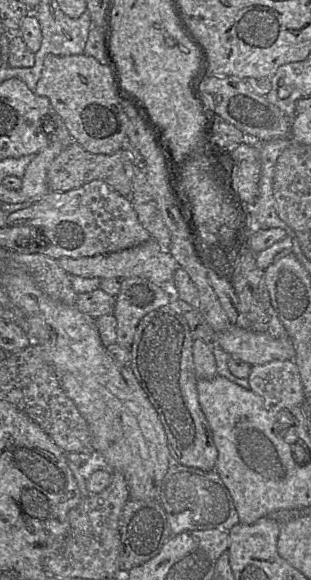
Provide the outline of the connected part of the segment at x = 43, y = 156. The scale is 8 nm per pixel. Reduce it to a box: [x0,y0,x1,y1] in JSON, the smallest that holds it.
[19,142,64,202]

